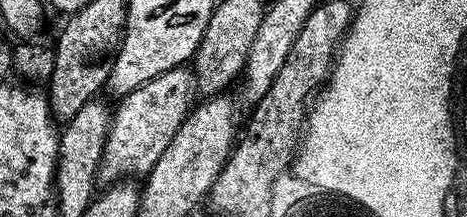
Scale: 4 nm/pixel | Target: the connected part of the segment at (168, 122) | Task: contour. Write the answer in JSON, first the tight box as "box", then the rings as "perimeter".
{"box":[97,66,196,186],"perimeter":[[[186,66],[168,70],[164,74],[152,78],[152,82],[144,82],[144,86],[121,97],[117,101],[118,109],[116,106],[112,112],[113,120],[108,130],[97,179],[103,185],[109,186],[115,182],[125,181],[127,178],[134,178],[130,176],[145,177],[152,170],[152,166],[156,166],[156,162],[160,162],[160,154],[164,154],[164,150],[168,150],[168,142],[172,142],[172,138],[176,138],[176,130],[180,130],[180,126],[186,121],[186,116],[195,100],[196,81],[193,71]]]}

